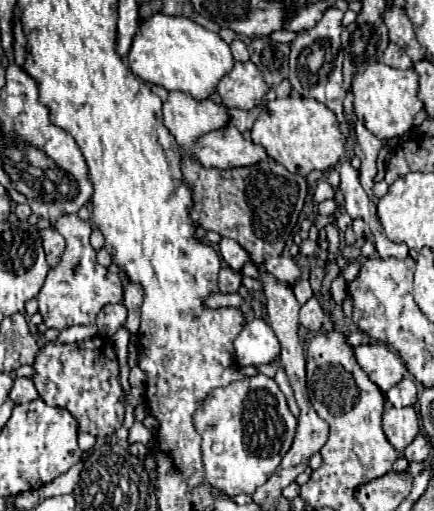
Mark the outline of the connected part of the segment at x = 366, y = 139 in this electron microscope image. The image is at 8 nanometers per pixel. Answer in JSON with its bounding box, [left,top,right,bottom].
[354,119,382,195]

